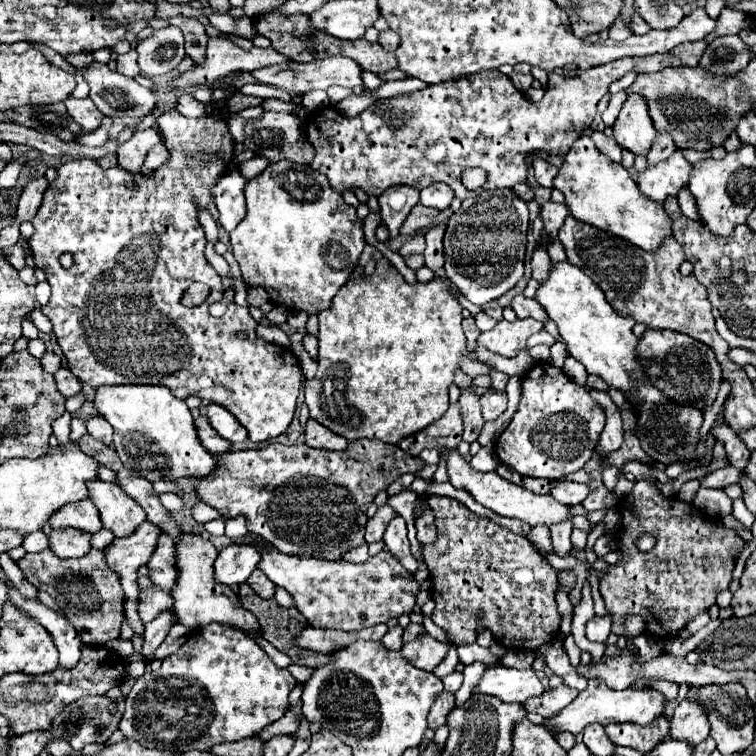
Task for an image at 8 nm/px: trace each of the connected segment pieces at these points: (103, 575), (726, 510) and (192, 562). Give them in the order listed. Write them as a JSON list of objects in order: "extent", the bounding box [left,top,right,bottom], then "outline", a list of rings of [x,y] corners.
[{"extent":[17,550,125,646],"outline":[[[41,550],[37,554],[25,554],[17,560],[17,566],[23,570],[27,582],[31,582],[37,590],[47,592],[55,598],[57,606],[63,610],[67,620],[79,632],[83,644],[87,646],[103,646],[109,640],[119,638],[121,622],[123,622],[123,606],[125,594],[117,574],[105,564],[103,550],[91,550],[81,558],[59,558],[53,550]]]},{"extent":[693,488,733,518],"outline":[[[699,488],[693,504],[705,512],[709,512],[713,518],[723,518],[727,514],[731,514],[731,506],[733,500],[723,492],[723,490],[713,490],[713,488]]]},{"extent":[171,534,261,636],"outline":[[[185,534],[185,538],[177,544],[179,578],[171,594],[175,598],[175,616],[179,618],[179,624],[183,624],[189,630],[201,630],[203,626],[217,622],[231,628],[239,628],[247,636],[261,636],[259,622],[255,622],[255,614],[243,610],[239,594],[235,594],[229,586],[219,586],[219,582],[215,582],[215,568],[213,568],[215,558],[217,558],[215,546],[209,540],[201,538],[199,534]]]}]

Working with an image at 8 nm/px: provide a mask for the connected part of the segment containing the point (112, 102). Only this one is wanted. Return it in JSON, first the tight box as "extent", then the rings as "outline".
{"extent":[83,62,159,118],"outline":[[[91,62],[91,64],[85,68],[83,78],[85,78],[85,82],[87,82],[89,88],[91,88],[91,92],[89,92],[91,100],[93,100],[95,106],[97,106],[103,114],[107,114],[107,116],[113,116],[113,118],[117,118],[117,116],[143,118],[143,116],[147,116],[153,108],[157,108],[157,104],[159,104],[157,96],[155,96],[149,88],[137,84],[133,78],[127,78],[127,76],[123,76],[123,74],[119,74],[119,72],[115,72],[115,70],[111,70],[107,64]]]}

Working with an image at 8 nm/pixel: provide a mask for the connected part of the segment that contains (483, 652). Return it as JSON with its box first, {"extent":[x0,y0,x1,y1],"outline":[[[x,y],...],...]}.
{"extent":[457,644,499,668],"outline":[[[479,644],[457,646],[457,654],[459,654],[459,662],[463,662],[463,664],[481,662],[481,664],[485,664],[489,668],[489,666],[495,666],[499,662],[499,658],[489,648],[483,648]]]}

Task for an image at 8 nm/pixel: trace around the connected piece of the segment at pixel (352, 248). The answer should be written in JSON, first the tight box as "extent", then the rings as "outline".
{"extent":[229,162,365,314],"outline":[[[295,162],[269,164],[259,178],[253,178],[245,186],[247,216],[229,234],[233,256],[241,266],[243,280],[249,286],[261,286],[269,294],[271,302],[291,310],[319,314],[331,306],[333,296],[351,278],[357,268],[359,256],[365,248],[363,222],[357,218],[357,210],[345,204],[337,190],[331,190],[327,178],[311,166]]]}

